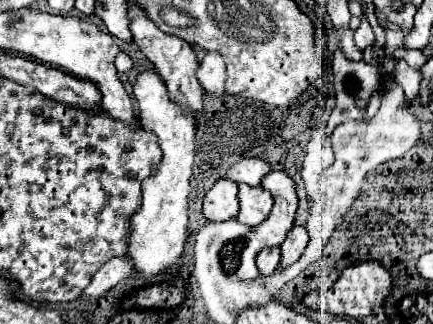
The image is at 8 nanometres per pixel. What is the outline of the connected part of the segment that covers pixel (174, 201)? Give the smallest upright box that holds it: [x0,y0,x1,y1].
[125,70,195,276]

